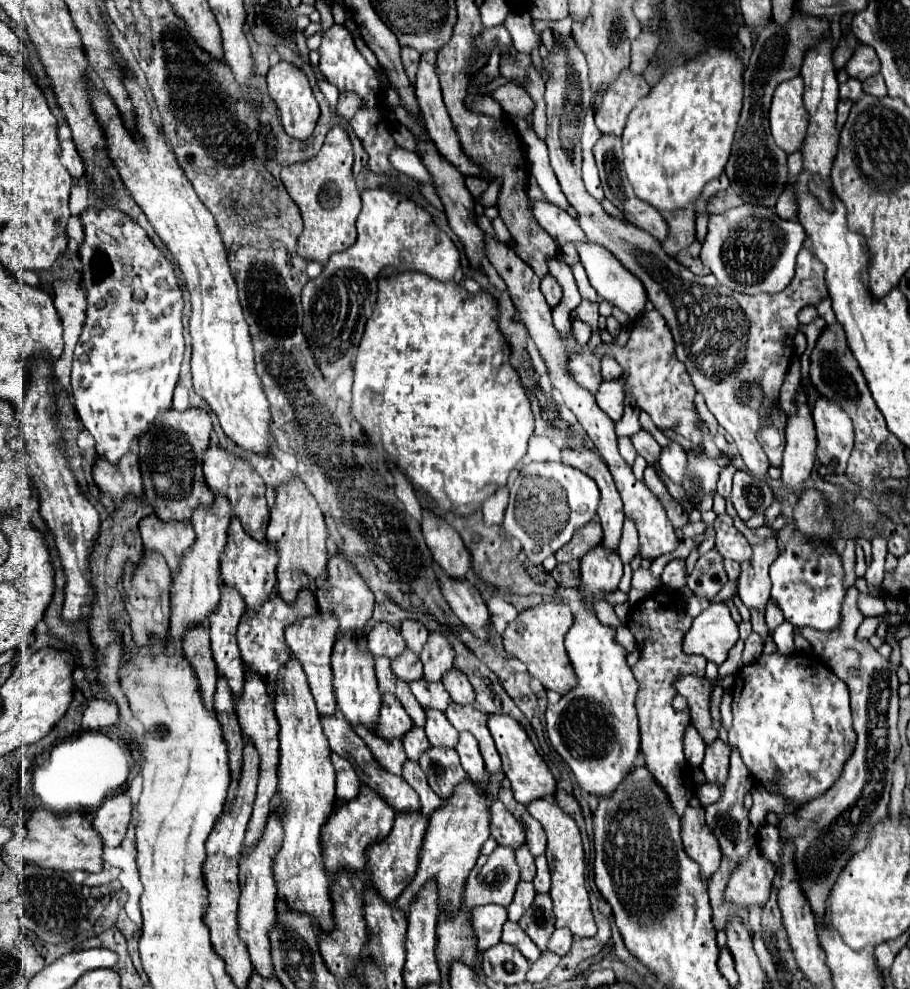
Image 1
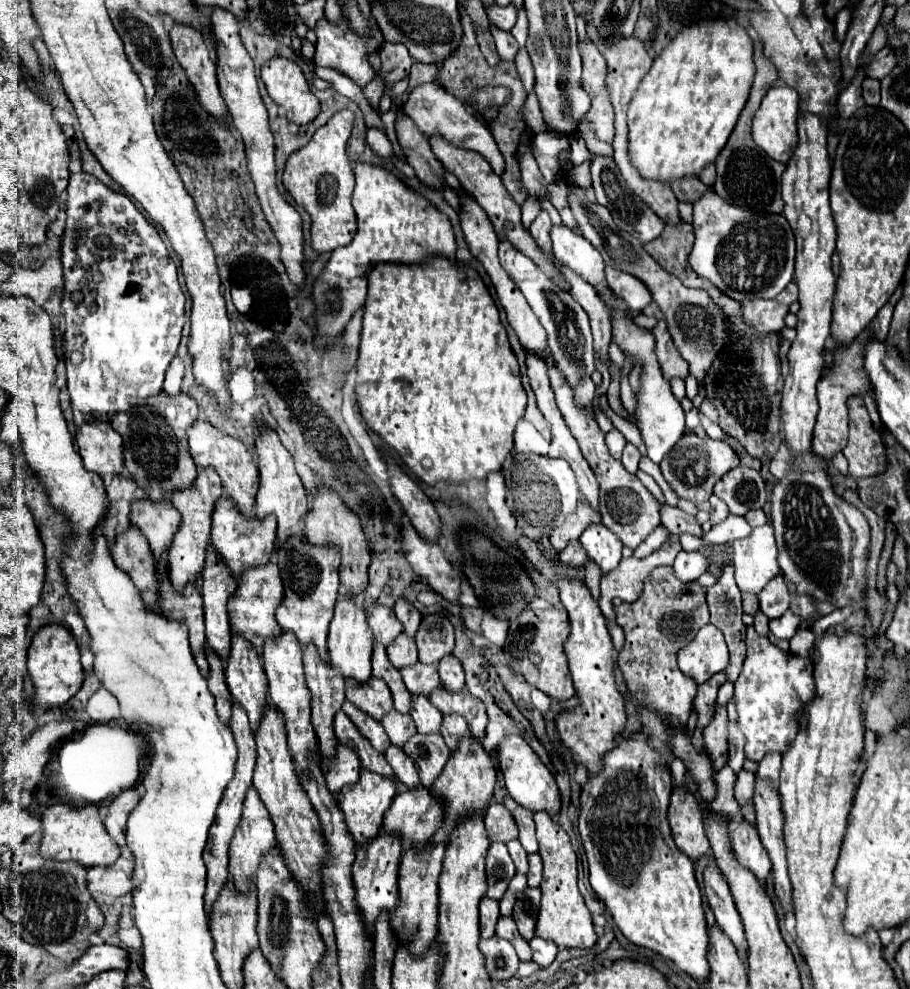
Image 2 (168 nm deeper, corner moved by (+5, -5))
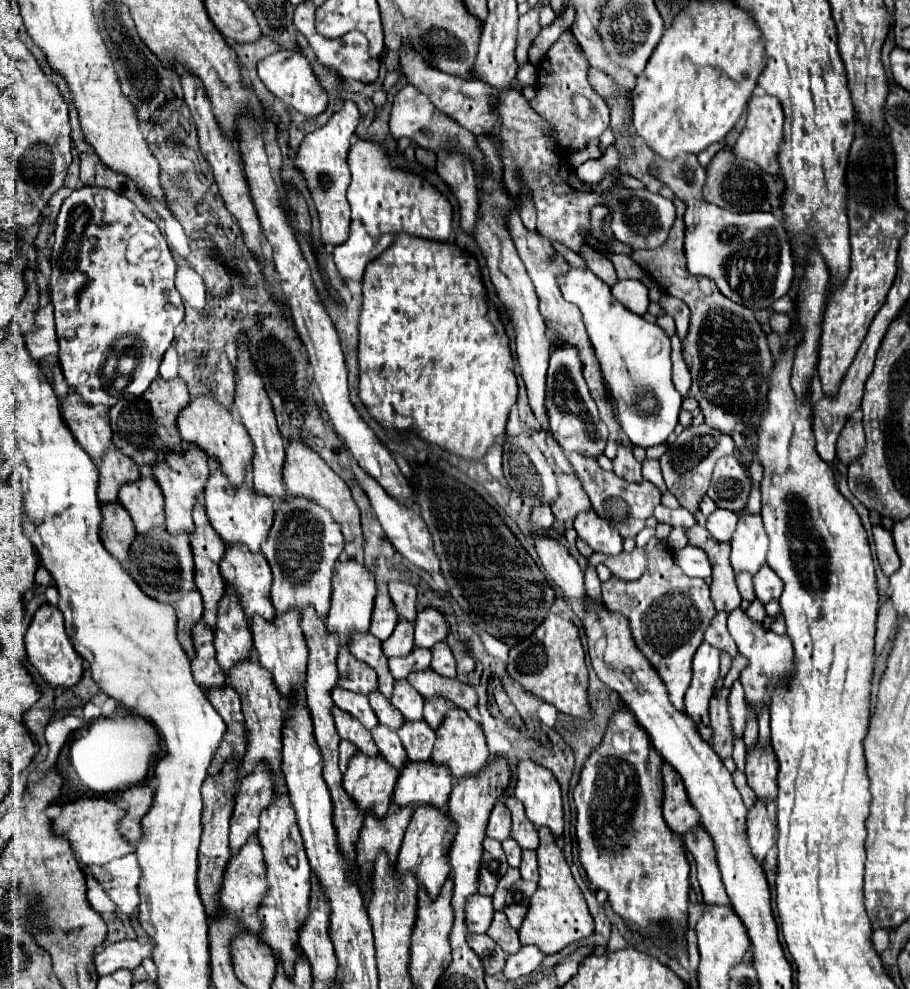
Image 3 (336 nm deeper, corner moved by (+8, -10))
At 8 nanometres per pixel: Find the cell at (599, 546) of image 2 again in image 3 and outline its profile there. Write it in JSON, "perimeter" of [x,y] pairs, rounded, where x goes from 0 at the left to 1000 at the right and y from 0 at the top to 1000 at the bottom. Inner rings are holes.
{"perimeter":[[[651,515],[631,525],[631,535],[653,557],[668,561],[679,561],[684,557],[681,539],[675,537],[675,533],[668,533],[668,529],[664,529],[664,525],[659,525]]]}

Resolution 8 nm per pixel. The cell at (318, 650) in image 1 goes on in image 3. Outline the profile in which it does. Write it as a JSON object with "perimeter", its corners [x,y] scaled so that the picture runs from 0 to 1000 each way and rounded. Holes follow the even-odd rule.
{"perimeter":[[[316,503],[305,509],[299,535],[286,555],[301,581],[299,610],[303,620],[312,620],[316,616],[334,618],[338,612],[345,612],[349,622],[358,624],[363,616],[363,587],[367,569],[378,555],[374,529],[369,529],[349,509]]]}

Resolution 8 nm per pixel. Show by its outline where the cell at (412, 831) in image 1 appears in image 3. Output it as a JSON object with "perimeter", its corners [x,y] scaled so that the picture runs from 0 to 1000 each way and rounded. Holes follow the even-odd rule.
{"perimeter":[[[448,767],[435,792],[433,812],[440,816],[455,812],[488,816],[495,800],[497,784],[492,784],[492,776],[479,776],[475,767],[470,767],[470,771],[453,771]]]}

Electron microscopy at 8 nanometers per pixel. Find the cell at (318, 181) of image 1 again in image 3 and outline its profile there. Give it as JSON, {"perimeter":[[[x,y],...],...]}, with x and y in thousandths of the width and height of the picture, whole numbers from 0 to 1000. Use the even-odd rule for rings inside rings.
{"perimeter":[[[380,100],[376,108],[360,120],[360,124],[343,134],[338,134],[327,151],[325,169],[332,171],[338,191],[343,195],[343,201],[347,205],[349,217],[352,217],[352,234],[354,234],[354,246],[371,248],[382,242],[385,234],[385,207],[380,203],[380,191],[385,185],[385,173],[380,165],[380,157],[385,151],[387,137],[391,132],[391,126],[396,122],[396,112],[387,100]]]}

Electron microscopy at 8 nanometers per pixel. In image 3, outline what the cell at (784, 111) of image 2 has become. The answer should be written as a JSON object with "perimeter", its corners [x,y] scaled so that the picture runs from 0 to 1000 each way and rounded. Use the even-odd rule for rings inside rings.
{"perimeter":[[[826,96],[822,102],[822,118],[820,118],[820,126],[809,143],[809,147],[804,149],[804,155],[813,161],[822,161],[829,163],[837,173],[853,177],[855,175],[855,163],[853,163],[853,153],[859,145],[859,128],[862,128],[862,114],[859,114],[859,106],[855,100],[846,98],[846,96]]]}

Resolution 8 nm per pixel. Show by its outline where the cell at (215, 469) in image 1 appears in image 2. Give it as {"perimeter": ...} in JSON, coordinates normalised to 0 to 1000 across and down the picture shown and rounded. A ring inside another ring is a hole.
{"perimeter":[[[216,425],[210,435],[205,435],[208,441],[208,455],[210,461],[216,469],[216,473],[225,475],[225,473],[234,473],[243,487],[245,487],[245,495],[247,499],[258,508],[258,512],[263,514],[263,518],[271,524],[278,522],[278,514],[280,514],[280,499],[282,499],[282,489],[285,489],[285,475],[278,467],[278,459],[274,453],[269,453],[263,445],[243,439],[238,433],[234,433],[230,427],[225,425]]]}

